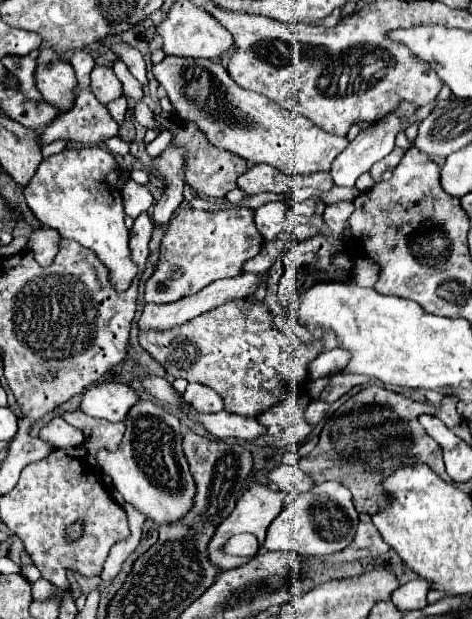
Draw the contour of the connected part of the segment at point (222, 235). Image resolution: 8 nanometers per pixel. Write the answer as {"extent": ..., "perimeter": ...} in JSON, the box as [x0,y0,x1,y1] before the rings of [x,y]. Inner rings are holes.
{"extent":[144,208,264,304],"perimeter":[[[180,208],[162,238],[158,266],[146,280],[144,300],[170,304],[200,292],[214,280],[236,276],[240,274],[242,264],[260,252],[262,244],[264,238],[254,224],[252,208],[228,208],[218,212]]]}

